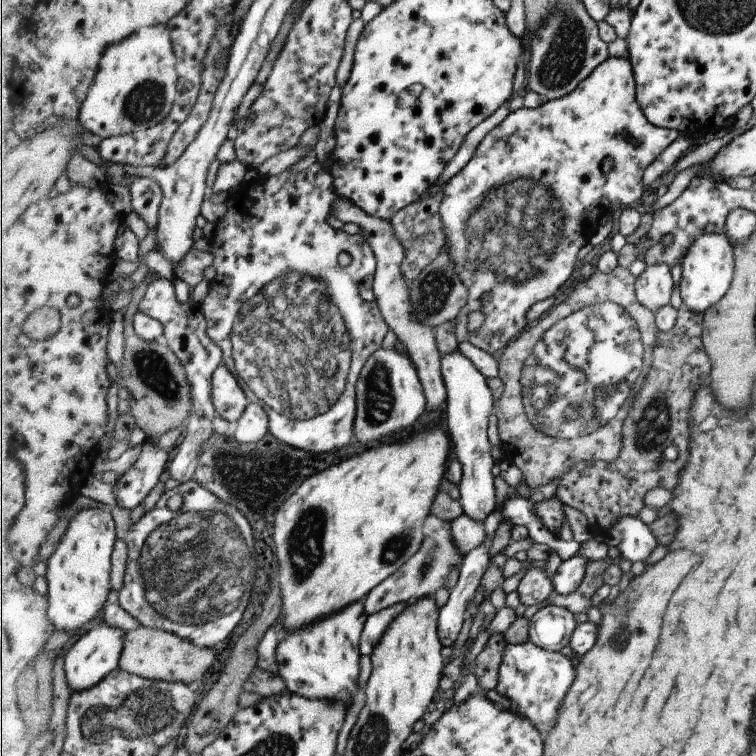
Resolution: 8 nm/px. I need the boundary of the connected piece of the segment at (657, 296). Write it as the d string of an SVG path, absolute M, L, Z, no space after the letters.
M653 264L636 278L636 294L643 306L657 313L670 305L673 294L673 274L669 264Z

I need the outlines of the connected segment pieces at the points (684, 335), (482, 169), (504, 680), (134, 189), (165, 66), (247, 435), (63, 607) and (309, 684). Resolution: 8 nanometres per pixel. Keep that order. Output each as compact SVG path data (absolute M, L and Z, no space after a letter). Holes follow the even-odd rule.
M681 306L674 331L659 333L658 346L654 350L653 368L629 412L629 418L625 420L623 449L619 458L613 461L579 463L558 481L556 497L565 505L585 515L595 537L600 534L604 536L606 532L612 533L615 522L623 516L639 516L645 506L645 494L649 490L662 488L672 492L679 485L679 472L687 466L691 458L691 418L695 396L712 382L712 361L702 340L704 320L704 314L691 312L689 308ZM669 446L675 446L678 450L678 457L672 462L665 460L665 450Z
M611 57L571 94L556 100L548 100L537 108L522 107L510 112L498 126L488 132L472 159L443 188L441 218L443 218L443 232L445 232L445 248L469 292L467 305L459 312L459 317L455 320L454 334L459 344L463 340L470 341L485 352L495 354L499 350L505 350L510 342L515 340L513 338L517 339L519 332L523 332L529 324L529 310L539 302L555 296L559 288L563 288L563 284L566 284L567 280L573 276L573 270L577 268L577 262L579 262L577 254L583 246L589 244L591 237L597 234L603 216L609 215L619 205L625 206L626 209L627 206L640 201L646 189L643 184L645 170L665 152L665 148L669 148L679 138L679 133L676 129L665 129L653 125L646 119L646 114L639 106L634 64L629 57ZM607 157L612 160L613 168L605 173L603 160ZM519 178L533 180L549 188L555 194L555 198L561 202L561 210L565 212L565 228L563 228L563 236L559 240L557 252L554 255L537 256L534 266L539 276L531 276L529 280L521 284L499 282L497 276L490 272L477 272L469 262L469 236L477 238L483 234L481 230L465 234L469 228L471 216L481 208L483 200L495 194L507 182L519 180ZM475 310L481 310L487 320L477 332L468 334L468 314Z
M533 642L525 644L508 644L503 654L503 662L499 668L499 679L495 689L497 697L505 697L511 700L514 708L509 712L520 714L531 720L539 728L539 732L545 734L555 726L559 708L563 704L563 698L567 696L571 684L575 680L575 666L569 656L561 651L552 652L540 648Z
M140 177L129 187L134 212L144 219L149 229L156 229L160 218L160 205L164 198L161 181Z
M165 24L143 28L122 43L109 47L81 108L79 120L88 134L107 139L138 134L170 116L178 99L178 58L170 29Z
M250 403L246 412L231 427L231 434L238 442L259 442L269 432L269 418L263 406Z
M85 508L79 511L77 516L73 516L67 534L62 536L53 556L47 561L46 580L48 583L47 596L50 598L48 607L48 617L56 630L74 630L75 637L83 634L83 626L87 626L93 618L106 606L111 594L111 556L113 556L113 546L117 542L115 536L115 520L112 510L103 508Z
M363 600L351 604L343 612L280 637L276 648L279 675L291 692L309 700L329 700L345 704L349 710L359 692L359 660L361 660L361 632L368 620Z

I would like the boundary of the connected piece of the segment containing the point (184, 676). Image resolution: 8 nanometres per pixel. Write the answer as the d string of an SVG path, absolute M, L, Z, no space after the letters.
M141 625L137 630L126 634L120 669L146 680L182 683L195 687L201 685L203 676L215 664L217 651L213 648L199 648L190 640L182 639L174 632Z

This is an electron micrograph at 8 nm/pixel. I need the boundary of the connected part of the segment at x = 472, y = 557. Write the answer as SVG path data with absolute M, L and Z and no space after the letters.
M484 543L466 555L456 586L450 593L446 605L441 608L438 634L446 650L454 646L465 624L465 612L481 584L483 574L491 562L489 548Z

